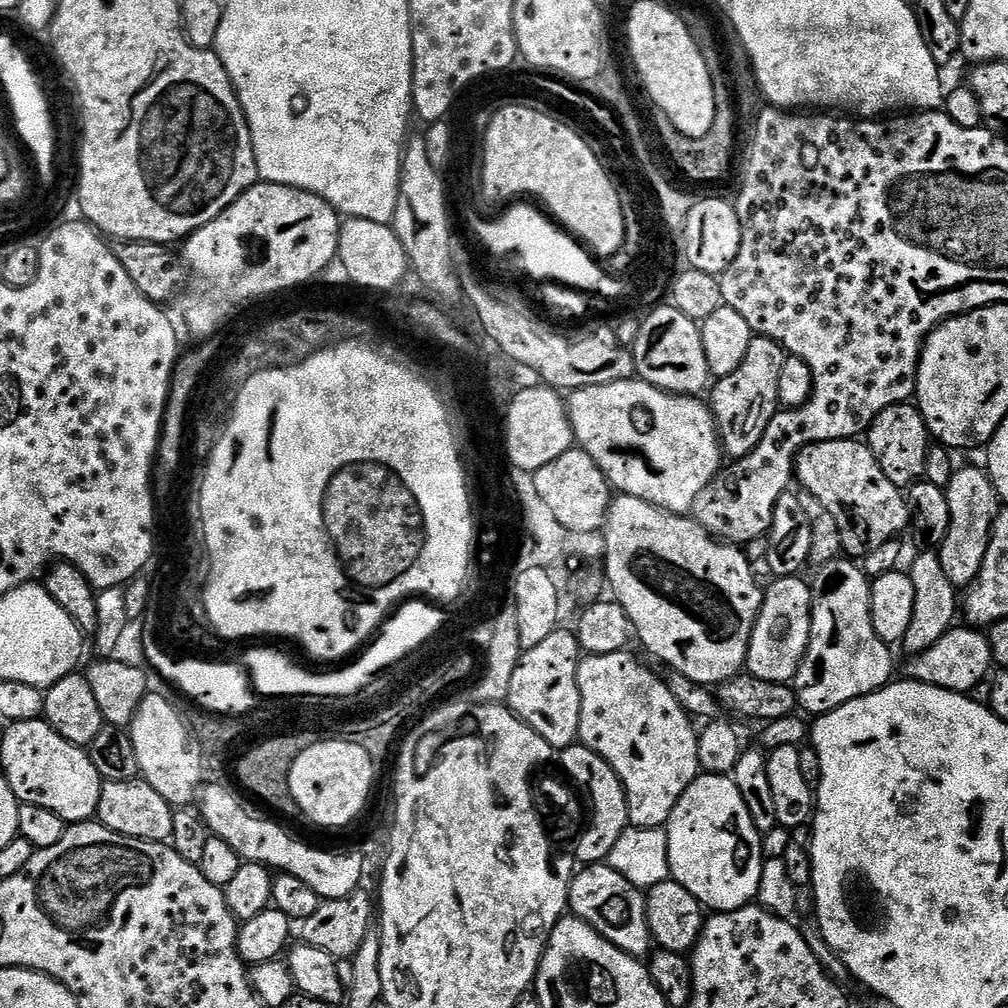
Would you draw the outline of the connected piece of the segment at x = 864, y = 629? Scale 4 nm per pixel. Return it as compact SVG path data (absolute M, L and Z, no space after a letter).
M837 558L815 569L816 581L811 581L812 621L810 642L804 661L796 672L794 687L801 709L823 714L854 698L877 692L893 679L892 652L874 630L870 614L872 586L859 563Z

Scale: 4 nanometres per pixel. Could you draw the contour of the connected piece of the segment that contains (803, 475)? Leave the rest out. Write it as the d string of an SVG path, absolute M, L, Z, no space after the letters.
M859 439L819 440L817 444L806 444L796 455L794 480L834 514L841 549L849 557L863 558L909 527L910 509L901 485L890 482L890 478L882 474L878 458L874 458L867 443Z

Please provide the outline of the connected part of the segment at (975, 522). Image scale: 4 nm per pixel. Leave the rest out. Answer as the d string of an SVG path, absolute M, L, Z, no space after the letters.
M957 467L946 491L950 506L950 526L946 530L946 538L938 546L938 553L946 578L956 590L964 590L982 568L982 558L986 558L996 515L1002 511L1002 501L983 467Z

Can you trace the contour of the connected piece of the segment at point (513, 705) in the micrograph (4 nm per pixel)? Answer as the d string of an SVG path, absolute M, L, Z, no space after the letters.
M558 626L538 646L525 648L520 653L518 666L510 678L506 701L519 720L524 720L554 750L569 748L580 735L582 698L578 690L578 666L582 659L580 643L575 631Z

